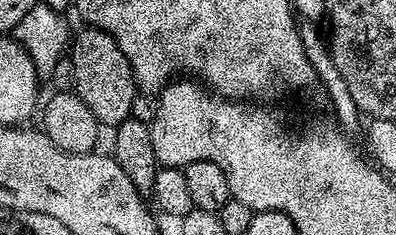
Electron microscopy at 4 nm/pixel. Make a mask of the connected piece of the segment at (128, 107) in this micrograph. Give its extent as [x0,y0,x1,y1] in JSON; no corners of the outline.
[70,26,138,129]

